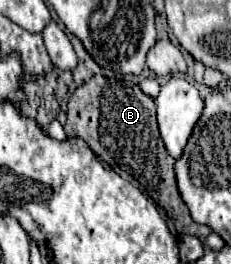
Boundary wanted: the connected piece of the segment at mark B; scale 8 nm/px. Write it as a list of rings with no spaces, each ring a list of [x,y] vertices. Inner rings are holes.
[[[94,76],[74,90],[68,100],[68,120],[64,124],[66,136],[76,136],[86,140],[86,144],[112,168],[120,168],[134,176],[144,192],[166,212],[174,222],[178,234],[190,234],[204,240],[210,228],[196,224],[178,192],[174,176],[174,158],[166,152],[158,124],[156,124],[156,104],[130,80],[116,80],[106,76]]]

